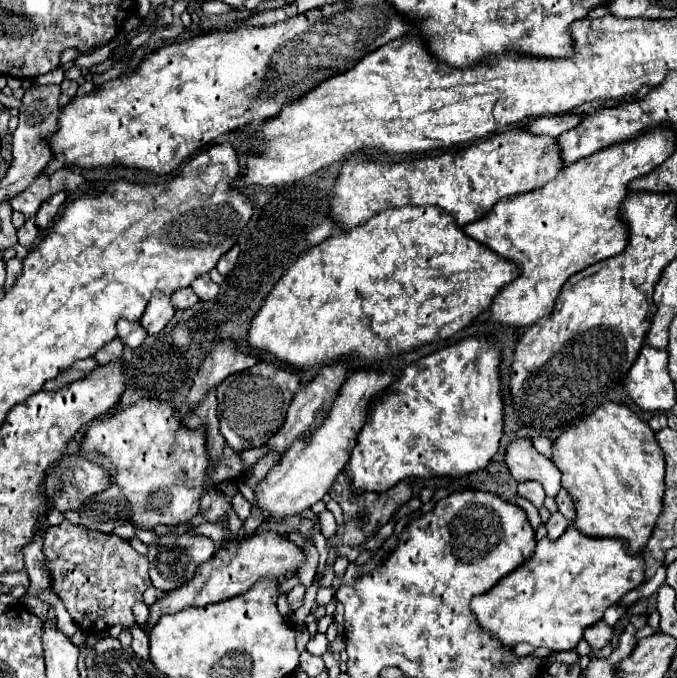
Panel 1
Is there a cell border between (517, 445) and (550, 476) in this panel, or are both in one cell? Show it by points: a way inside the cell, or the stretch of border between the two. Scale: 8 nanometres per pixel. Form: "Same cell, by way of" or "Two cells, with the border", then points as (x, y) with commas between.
Same cell, by way of (535, 456)

